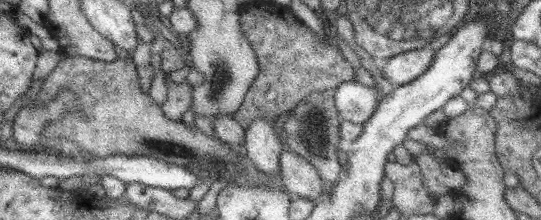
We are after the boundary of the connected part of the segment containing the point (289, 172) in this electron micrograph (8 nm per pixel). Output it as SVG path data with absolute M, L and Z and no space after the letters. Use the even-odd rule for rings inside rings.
M284 149L279 156L279 167L282 186L287 194L313 202L320 199L322 181L309 162Z

